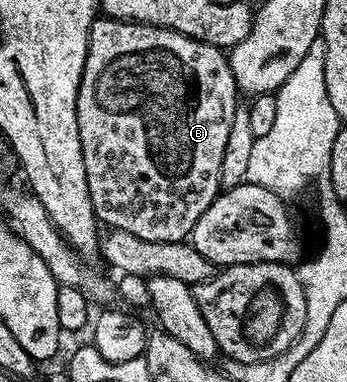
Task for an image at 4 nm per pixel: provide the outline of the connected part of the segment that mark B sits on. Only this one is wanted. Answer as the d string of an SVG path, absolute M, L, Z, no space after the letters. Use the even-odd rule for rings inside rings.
M97 18L88 35L86 66L82 70L78 90L78 134L82 142L82 162L86 162L86 182L90 186L90 202L96 211L96 219L109 229L125 231L148 242L180 242L191 237L198 218L216 201L222 189L222 154L226 154L226 138L230 138L230 126L238 107L236 79L228 65L225 49L216 48L201 40L178 34L169 28L149 24L135 24L132 20Z

